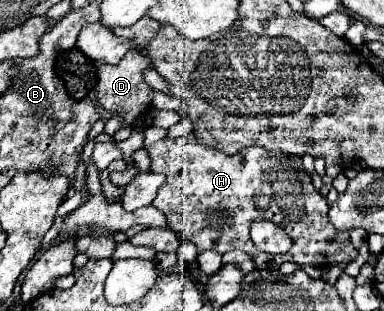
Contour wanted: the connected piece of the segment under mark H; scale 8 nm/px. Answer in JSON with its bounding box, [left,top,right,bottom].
[148,134,358,270]

